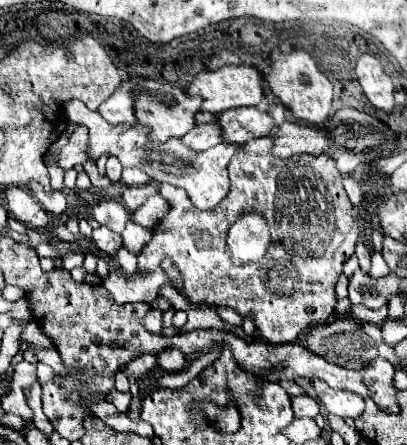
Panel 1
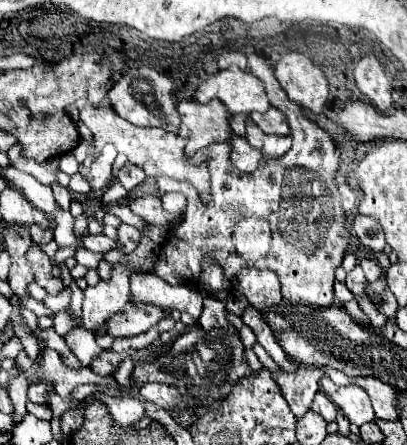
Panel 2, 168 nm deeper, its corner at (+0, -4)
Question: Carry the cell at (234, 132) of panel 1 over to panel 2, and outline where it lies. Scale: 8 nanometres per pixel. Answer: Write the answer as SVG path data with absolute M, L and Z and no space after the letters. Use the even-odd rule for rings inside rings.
M269 107L267 113L249 113L249 119L263 131L263 133L277 133L277 135L287 135L289 133L289 125L285 121L285 115L275 109L275 107Z

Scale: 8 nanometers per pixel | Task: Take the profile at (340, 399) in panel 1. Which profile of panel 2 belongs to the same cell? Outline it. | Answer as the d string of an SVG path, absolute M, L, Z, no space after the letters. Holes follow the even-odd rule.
M327 375L321 377L321 391L347 415L349 423L353 425L363 425L375 417L371 409L371 401L363 389L357 385L345 385L339 387L335 385Z

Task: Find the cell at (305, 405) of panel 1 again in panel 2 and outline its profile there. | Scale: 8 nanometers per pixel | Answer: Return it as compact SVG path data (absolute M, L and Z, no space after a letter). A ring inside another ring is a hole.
M317 391L315 399L313 399L313 403L311 403L311 409L313 409L315 413L319 413L325 421L335 421L337 409L335 409L335 405L333 405L327 397L323 397L321 391Z

